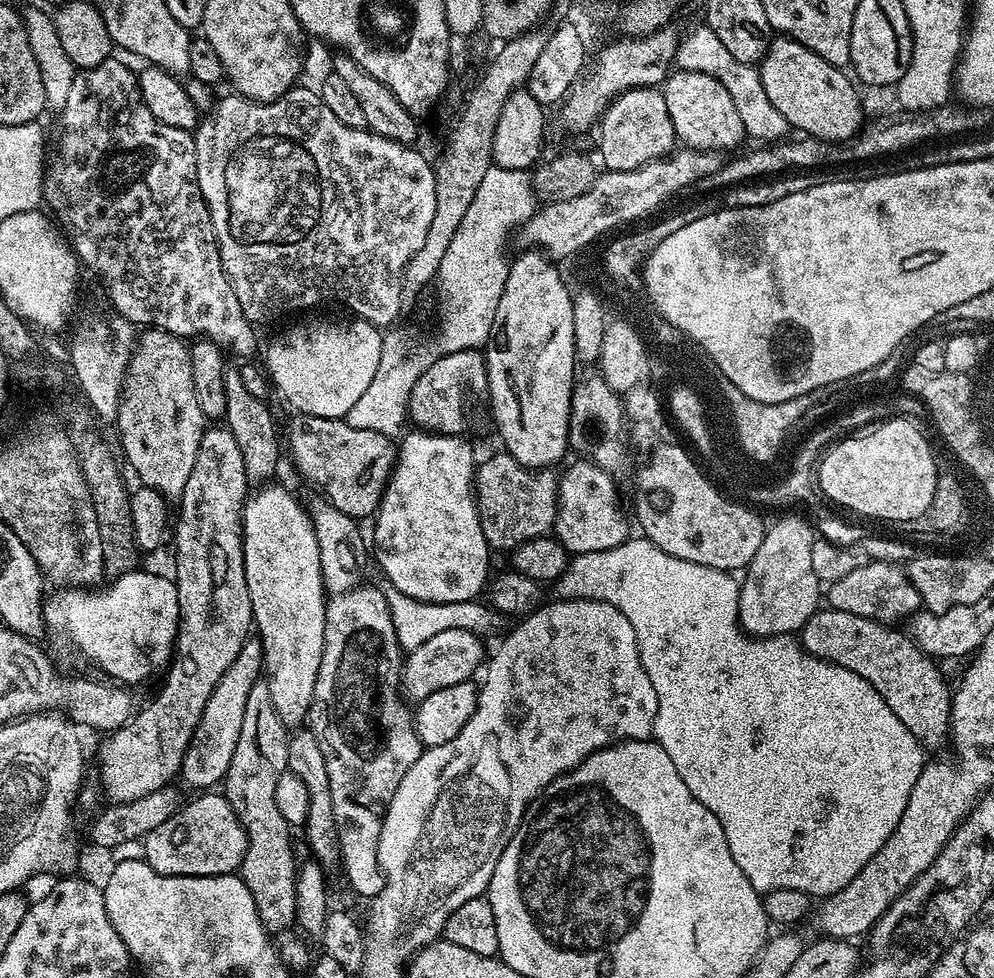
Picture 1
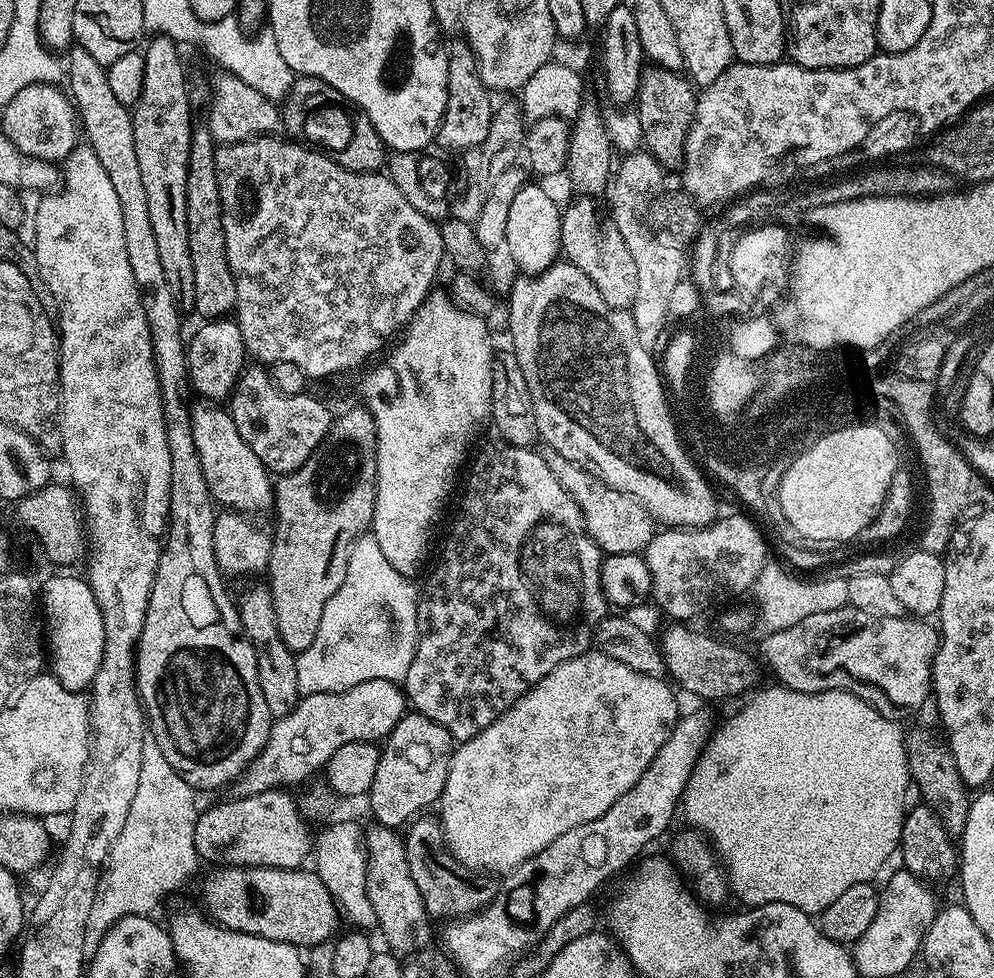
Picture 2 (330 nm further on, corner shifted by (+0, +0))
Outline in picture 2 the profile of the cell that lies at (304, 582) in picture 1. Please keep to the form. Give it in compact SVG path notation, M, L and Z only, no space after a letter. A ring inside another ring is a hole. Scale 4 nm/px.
M208 402L197 403L192 410L192 429L198 458L202 458L202 474L206 474L206 486L210 486L217 505L245 514L269 511L273 507L273 477L238 434L231 412Z

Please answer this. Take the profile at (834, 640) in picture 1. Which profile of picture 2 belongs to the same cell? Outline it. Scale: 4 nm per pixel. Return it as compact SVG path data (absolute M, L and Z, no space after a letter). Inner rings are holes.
M680 622L668 627L670 628L663 629L665 632L658 642L665 671L670 676L672 674L671 679L677 685L680 683L690 695L701 696L704 700L724 700L727 696L740 696L748 691L751 693L761 683L762 664L753 653L752 657L750 653L743 652L724 640L715 640L704 632L695 632L690 628L692 626Z

